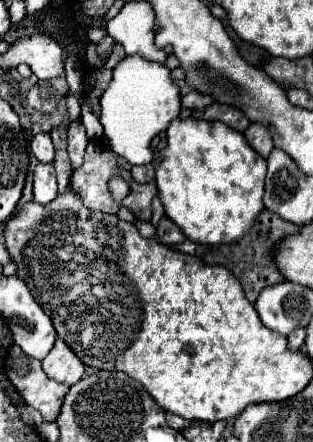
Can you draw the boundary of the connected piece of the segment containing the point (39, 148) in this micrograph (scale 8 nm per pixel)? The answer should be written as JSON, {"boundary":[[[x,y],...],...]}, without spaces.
{"boundary":[[[37,133],[31,139],[31,151],[41,163],[51,163],[53,161],[53,141],[49,133]]]}

